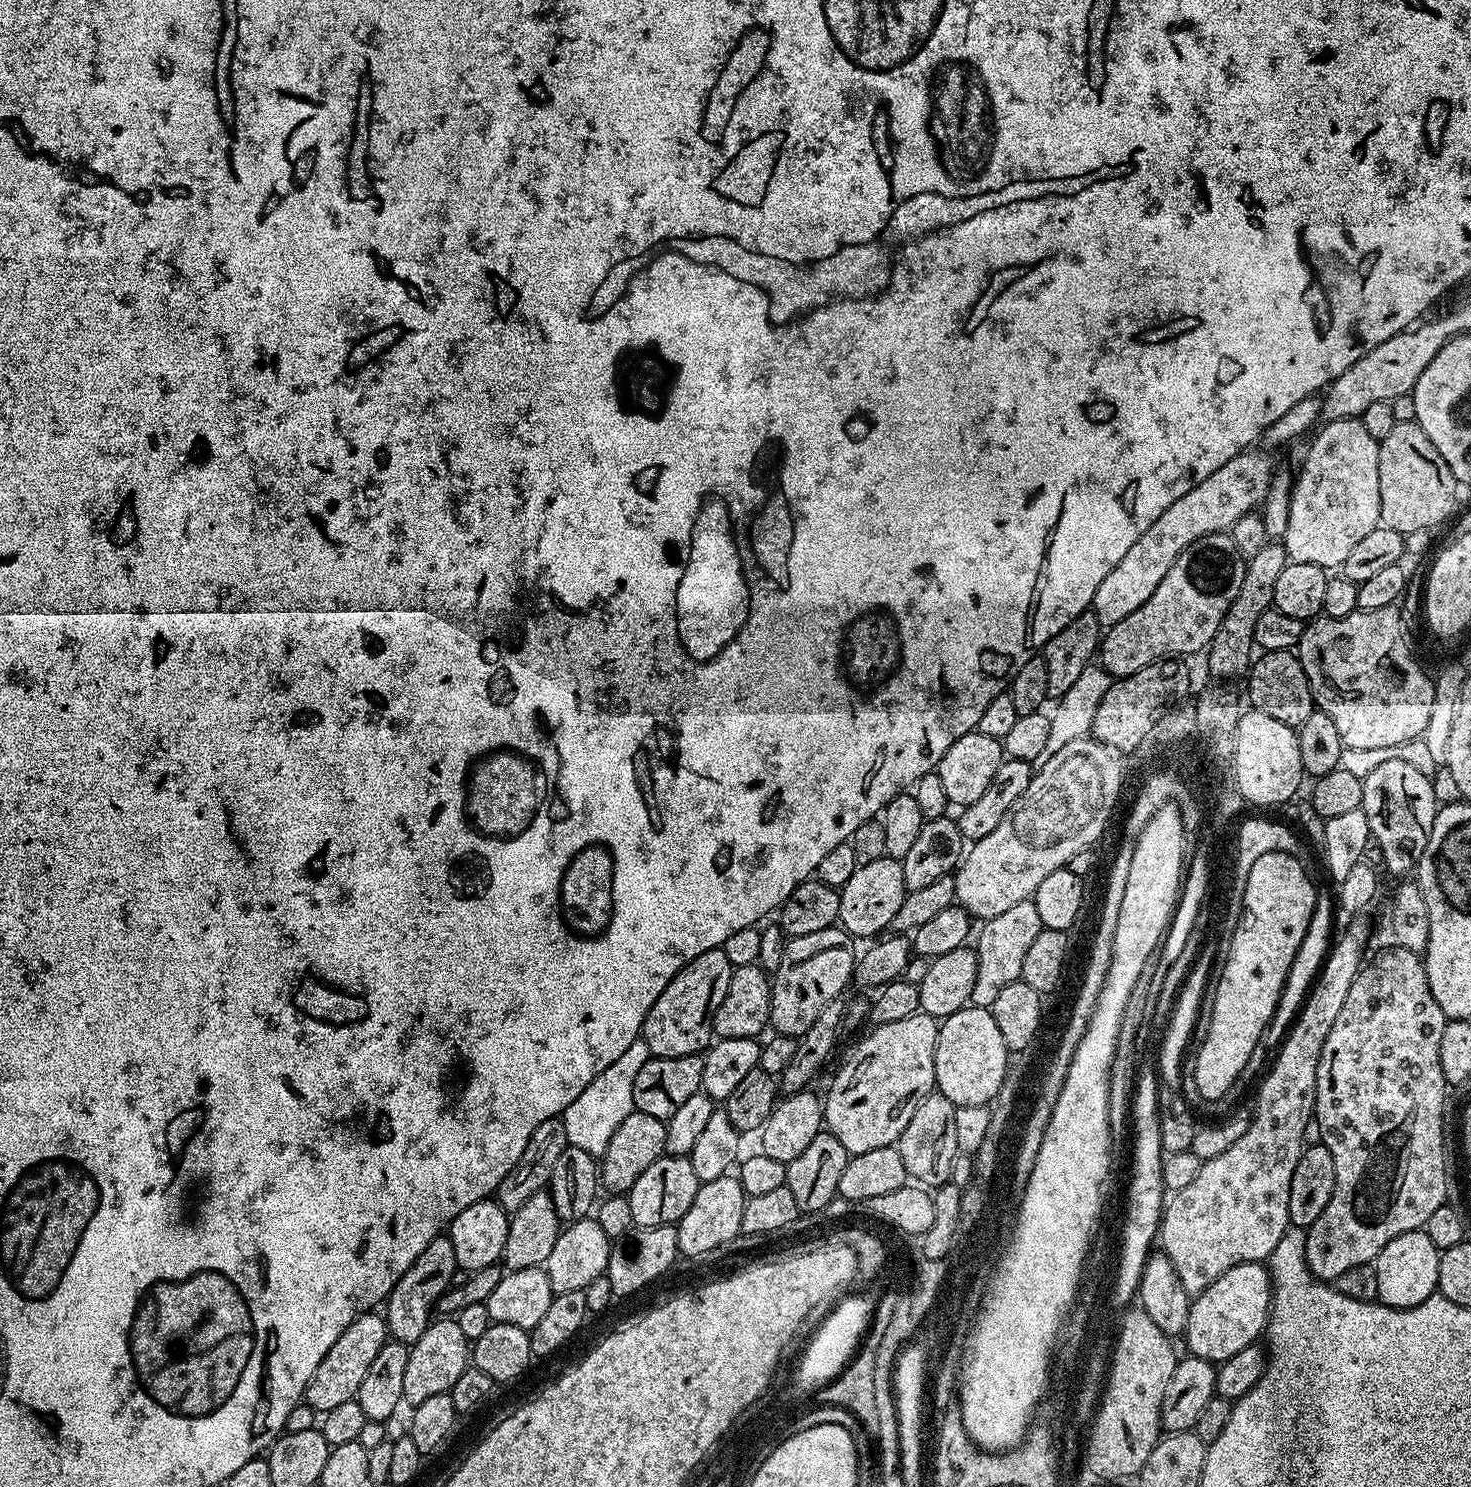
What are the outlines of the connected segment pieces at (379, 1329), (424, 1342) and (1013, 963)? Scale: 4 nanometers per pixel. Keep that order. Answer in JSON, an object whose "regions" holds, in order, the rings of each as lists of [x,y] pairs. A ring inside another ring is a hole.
{"regions":[[[[373,1310],[364,1312],[361,1316],[355,1316],[342,1330],[338,1342],[326,1350],[326,1358],[318,1362],[318,1370],[310,1378],[310,1382],[304,1387],[303,1403],[306,1403],[317,1414],[323,1414],[334,1410],[341,1402],[350,1402],[356,1399],[358,1390],[362,1386],[362,1378],[366,1378],[366,1370],[370,1370],[370,1365],[378,1355],[378,1350],[389,1343],[388,1322],[383,1315],[379,1316],[379,1311]]],[[[455,1318],[433,1319],[427,1330],[410,1345],[406,1358],[406,1375],[402,1381],[404,1391],[403,1403],[415,1406],[426,1402],[434,1394],[451,1392],[454,1382],[462,1378],[462,1374],[470,1366],[470,1342],[466,1334],[458,1326]]],[[[1035,899],[1023,900],[1010,906],[1010,910],[998,914],[994,918],[983,921],[984,928],[974,940],[976,957],[978,958],[978,978],[974,978],[974,990],[970,1001],[973,1008],[991,1009],[994,998],[998,998],[998,993],[1010,982],[1020,979],[1022,974],[1022,961],[1026,958],[1026,953],[1030,950],[1030,945],[1034,943],[1034,938],[1044,929],[1042,918],[1038,918],[1038,906]]]]}

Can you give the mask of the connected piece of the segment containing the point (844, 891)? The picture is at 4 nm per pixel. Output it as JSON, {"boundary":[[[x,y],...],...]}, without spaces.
{"boundary":[[[883,856],[878,858],[878,862],[866,862],[857,866],[854,874],[850,874],[850,882],[846,882],[843,888],[839,889],[839,894],[839,927],[853,938],[879,937],[881,933],[891,927],[894,914],[898,914],[898,909],[902,907],[906,895],[901,861]]]}

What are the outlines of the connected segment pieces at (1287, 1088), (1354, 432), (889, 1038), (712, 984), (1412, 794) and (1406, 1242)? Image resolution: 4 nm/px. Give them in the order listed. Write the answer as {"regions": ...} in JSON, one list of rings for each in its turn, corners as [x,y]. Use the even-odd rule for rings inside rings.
{"regions":[[[[1300,1008],[1294,1023],[1296,1032],[1288,1028],[1279,1045],[1276,1061],[1267,1069],[1260,1092],[1256,1096],[1256,1112],[1250,1126],[1230,1150],[1218,1154],[1218,1158],[1203,1161],[1194,1174],[1194,1182],[1184,1183],[1175,1189],[1176,1196],[1167,1201],[1164,1215],[1160,1222],[1158,1244],[1174,1262],[1182,1286],[1190,1294],[1206,1290],[1210,1282],[1222,1278],[1226,1270],[1239,1264],[1255,1264],[1267,1261],[1274,1246],[1283,1238],[1290,1225],[1290,1178],[1294,1178],[1294,1166],[1302,1158],[1306,1147],[1303,1135],[1306,1124],[1314,1117],[1316,1110],[1316,1071],[1322,1048],[1308,1048],[1308,1012]]],[[[1359,418],[1329,420],[1311,440],[1304,465],[1294,476],[1290,526],[1286,526],[1282,543],[1291,563],[1336,570],[1346,562],[1350,550],[1354,550],[1360,539],[1366,538],[1370,530],[1381,527],[1378,486],[1380,446],[1378,441],[1370,438]]],[[[919,1011],[910,1018],[901,1018],[898,1022],[877,1024],[869,1036],[860,1040],[860,1045],[848,1056],[848,1061],[836,1072],[832,1085],[828,1088],[828,1097],[823,1097],[824,1123],[849,1154],[857,1156],[866,1154],[866,1150],[878,1150],[895,1145],[906,1122],[910,1122],[918,1102],[926,1098],[936,1088],[936,1071],[934,1070],[934,1050],[936,1049],[937,1017],[928,1016]]],[[[723,947],[706,950],[706,954],[698,954],[698,958],[684,965],[666,990],[658,994],[650,1014],[644,1019],[642,1039],[653,1057],[694,1056],[703,1053],[713,1043],[712,1019],[722,998],[726,998],[732,970]]],[[[1392,760],[1375,767],[1363,781],[1362,807],[1371,839],[1380,847],[1383,867],[1388,867],[1396,878],[1403,877],[1420,863],[1428,832],[1434,826],[1438,803],[1431,779],[1408,762]]],[[[1423,1230],[1398,1234],[1375,1258],[1376,1273],[1378,1274],[1378,1294],[1376,1300],[1391,1308],[1413,1308],[1426,1298],[1437,1295],[1438,1262],[1441,1249],[1430,1242]]]]}

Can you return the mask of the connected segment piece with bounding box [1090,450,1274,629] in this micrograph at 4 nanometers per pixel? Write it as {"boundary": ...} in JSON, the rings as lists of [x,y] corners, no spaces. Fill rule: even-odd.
{"boundary":[[[1249,450],[1241,452],[1239,456],[1230,458],[1226,466],[1218,466],[1206,482],[1198,482],[1190,494],[1182,494],[1170,510],[1130,546],[1126,558],[1102,578],[1102,586],[1094,594],[1090,610],[1098,618],[1098,622],[1105,629],[1114,627],[1122,618],[1127,618],[1129,614],[1134,614],[1154,590],[1158,590],[1158,582],[1166,578],[1170,566],[1174,566],[1174,558],[1190,546],[1190,542],[1198,542],[1211,532],[1228,532],[1238,522],[1238,518],[1249,515],[1253,510],[1259,509],[1264,502],[1264,495],[1268,489],[1274,475],[1272,464],[1268,461],[1269,453],[1264,450]],[[1268,455],[1268,456],[1267,456]]]}

